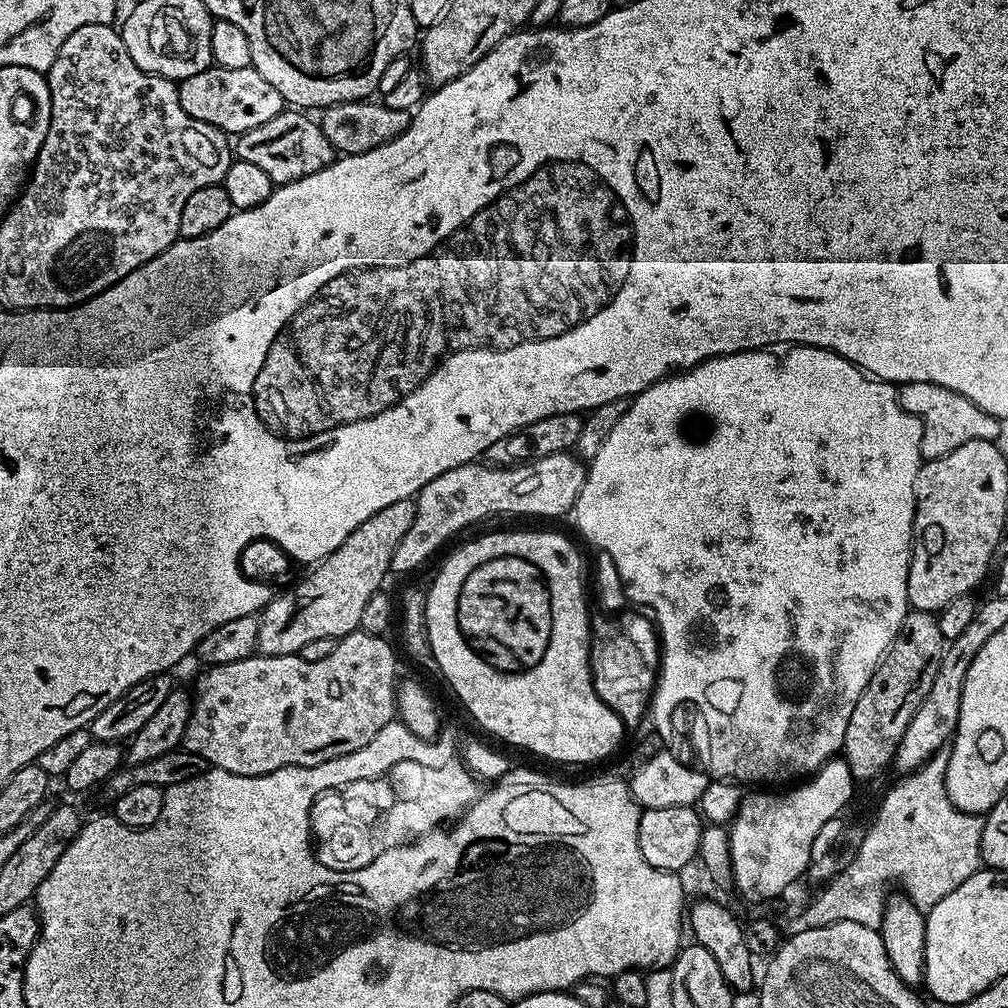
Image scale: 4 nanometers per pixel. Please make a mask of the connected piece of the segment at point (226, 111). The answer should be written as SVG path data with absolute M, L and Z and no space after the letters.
M213 66L179 81L178 87L182 110L186 110L190 118L198 118L198 122L206 122L225 134L254 130L254 126L270 122L270 118L286 108L282 94L278 94L278 90L274 90L274 86L253 67L230 70Z

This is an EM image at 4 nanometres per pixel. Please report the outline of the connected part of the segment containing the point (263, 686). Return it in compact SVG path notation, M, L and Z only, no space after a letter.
M359 630L339 637L335 641L333 649L326 658L318 662L304 661L299 654L294 656L262 656L253 654L244 660L223 664L209 671L209 676L200 684L200 693L194 696L192 705L192 717L188 719L188 725L184 728L182 748L185 752L193 752L202 758L206 758L209 766L221 768L230 774L242 774L243 776L261 776L270 774L279 768L286 766L314 766L318 762L330 762L330 758L338 758L342 754L350 754L354 750L362 750L382 726L393 723L396 716L396 652L387 644L384 636L375 636L369 632Z

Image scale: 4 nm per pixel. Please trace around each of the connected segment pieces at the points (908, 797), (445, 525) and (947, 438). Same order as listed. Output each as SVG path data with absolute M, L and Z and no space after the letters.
M941 750L925 762L917 772L909 772L899 777L900 781L889 790L876 812L876 817L867 825L867 830L876 836L876 858L870 863L870 870L880 884L897 884L899 891L918 906L918 910L927 914L950 890L958 890L966 878L981 871L982 830L984 816L958 810L946 794L946 766L948 752Z
M568 452L550 454L546 458L514 464L510 468L497 468L484 462L473 462L458 466L454 470L446 470L446 474L438 474L438 478L431 480L415 497L414 526L410 526L402 542L398 542L394 550L391 571L393 573L414 571L419 564L426 563L455 532L460 532L463 528L494 515L495 512L513 512L516 516L564 516L567 512L569 515L576 507L585 475L585 461Z
M910 382L898 388L900 405L910 414L914 414L922 422L922 446L920 454L924 460L937 460L950 450L958 450L966 442L975 440L995 441L999 432L1000 421L996 417L983 412L974 402L962 398L962 394L954 394L954 390L946 390L942 386L934 386L930 382Z

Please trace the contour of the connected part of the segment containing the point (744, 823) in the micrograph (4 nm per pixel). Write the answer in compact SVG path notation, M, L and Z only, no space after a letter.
M843 758L827 760L811 778L797 783L789 792L776 790L752 790L743 797L736 811L736 819L728 828L730 838L730 858L732 859L732 879L748 900L772 900L780 896L796 879L803 877L808 868L811 846L824 822L841 815L843 808L852 800L854 781L850 766Z

